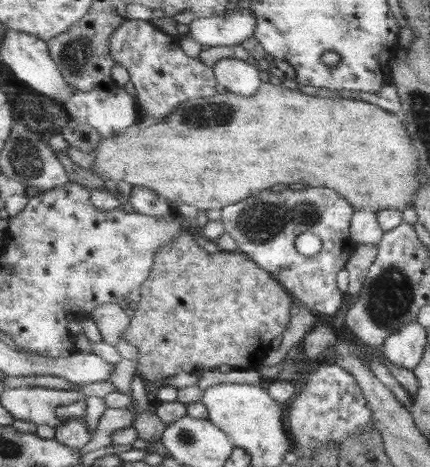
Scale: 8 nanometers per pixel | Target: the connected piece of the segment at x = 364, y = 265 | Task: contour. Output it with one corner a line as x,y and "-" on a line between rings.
360,244
355,249
345,268
349,274
347,294
355,298
361,296
369,268
377,260
378,253
378,244

